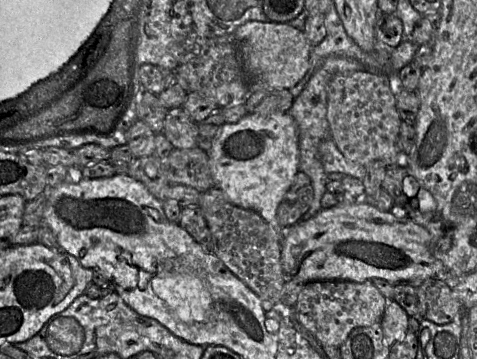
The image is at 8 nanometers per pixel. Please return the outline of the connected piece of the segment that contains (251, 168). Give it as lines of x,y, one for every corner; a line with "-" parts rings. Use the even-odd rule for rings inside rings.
289,112
270,115
247,114
237,123
224,123
218,134
206,145
215,187
235,206
258,213
276,233
280,243
284,228
278,222
277,208
300,171
298,126

